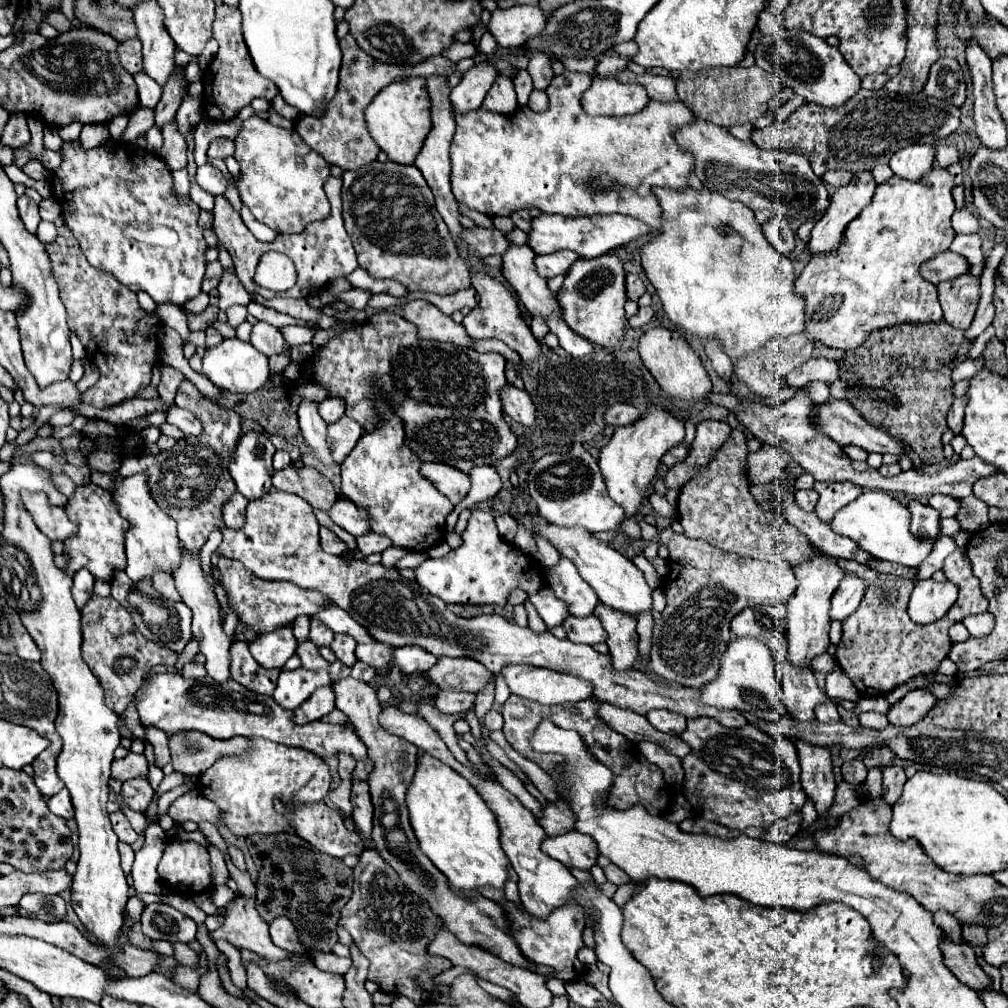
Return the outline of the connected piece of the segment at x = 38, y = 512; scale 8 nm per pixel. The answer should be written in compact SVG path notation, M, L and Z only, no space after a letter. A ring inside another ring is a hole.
M21 491L21 499L27 511L31 511L31 517L41 533L45 533L51 541L65 541L75 535L77 527L67 517L65 507L49 505L47 495L43 493L29 493Z

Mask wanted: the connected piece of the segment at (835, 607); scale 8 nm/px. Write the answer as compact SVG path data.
M845 575L831 599L831 619L843 621L847 615L851 615L859 607L865 589L867 583L863 579L855 575Z

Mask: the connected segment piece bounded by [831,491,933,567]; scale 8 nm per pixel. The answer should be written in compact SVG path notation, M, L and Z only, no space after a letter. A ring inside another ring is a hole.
M883 491L861 493L859 499L849 503L847 507L843 507L843 511L839 511L833 517L831 529L837 535L845 535L845 537L853 539L857 543L857 547L861 551L869 553L873 559L893 561L893 563L907 565L907 567L917 567L933 549L933 543L927 543L925 539L913 539L910 520L907 519L907 507Z

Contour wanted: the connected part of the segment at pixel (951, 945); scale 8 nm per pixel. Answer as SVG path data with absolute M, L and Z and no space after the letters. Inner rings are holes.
M945 937L941 941L941 951L943 951L943 963L961 983L965 983L975 991L979 987L991 985L991 979L987 977L987 973L977 965L975 951L967 943L955 943Z

